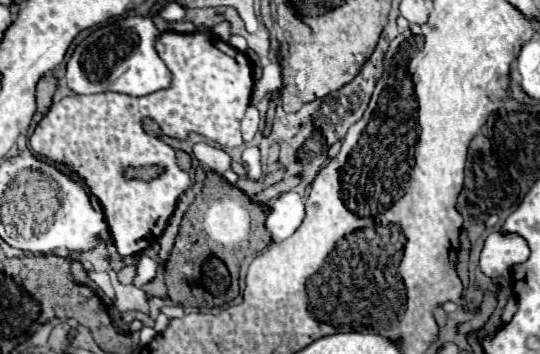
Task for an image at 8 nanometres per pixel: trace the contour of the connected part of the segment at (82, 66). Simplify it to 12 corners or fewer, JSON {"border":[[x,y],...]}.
{"border":[[148,16],[110,20],[66,64],[76,94],[172,84]]}

